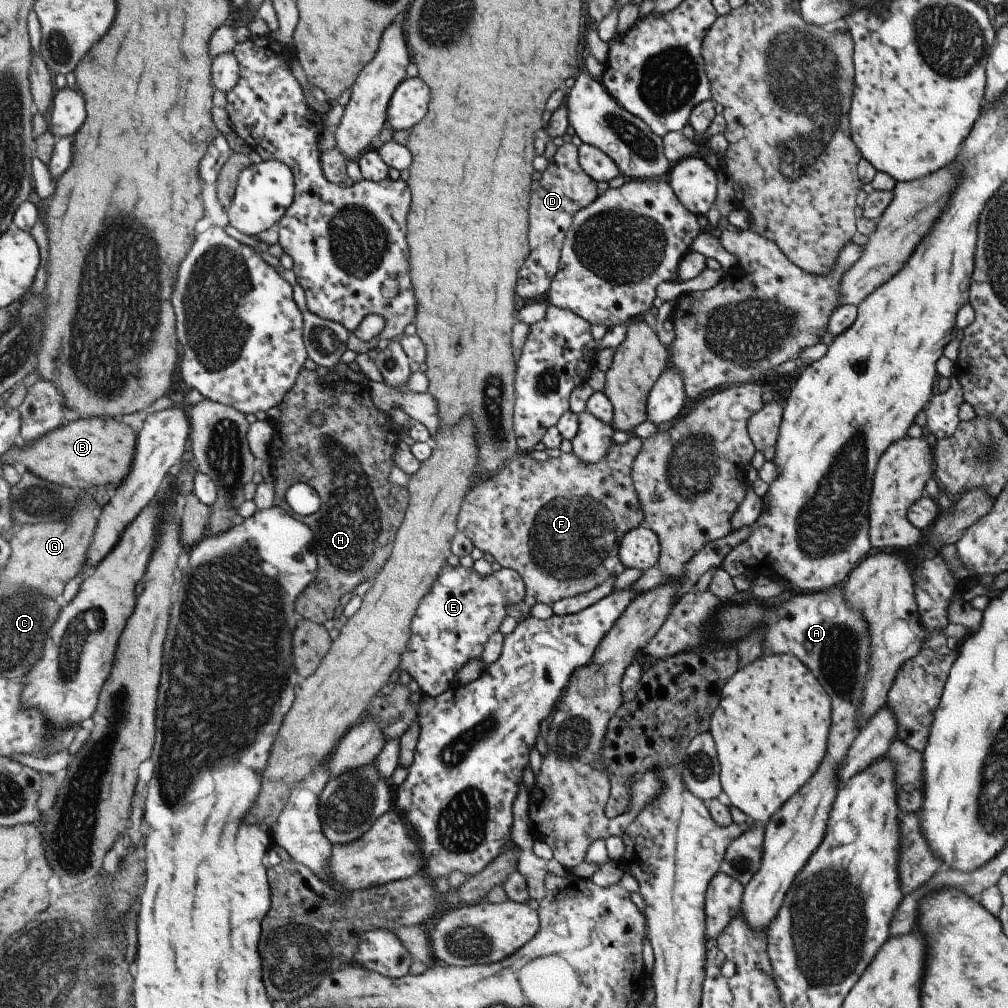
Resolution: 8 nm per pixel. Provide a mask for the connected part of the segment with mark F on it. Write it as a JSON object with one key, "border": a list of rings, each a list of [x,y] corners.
{"border":[[[630,434],[629,440],[624,444],[613,444],[607,451],[607,454],[603,456],[603,460],[597,462],[597,464],[585,464],[585,462],[581,462],[579,458],[575,458],[571,453],[561,453],[556,458],[549,457],[547,460],[539,461],[527,457],[527,453],[518,452],[514,458],[511,458],[511,462],[507,466],[503,466],[499,472],[489,476],[483,475],[478,477],[475,484],[469,489],[469,492],[465,494],[463,502],[461,502],[461,508],[459,508],[459,514],[457,514],[457,520],[455,520],[457,531],[462,532],[472,542],[473,547],[479,548],[483,553],[488,552],[491,554],[501,568],[508,568],[519,574],[519,578],[521,578],[524,584],[523,600],[519,605],[511,604],[511,606],[506,608],[507,614],[510,614],[517,622],[524,619],[524,616],[529,613],[533,605],[547,604],[550,607],[557,600],[563,600],[576,594],[583,594],[599,586],[607,578],[616,576],[619,568],[623,568],[618,557],[618,546],[621,537],[628,530],[643,525],[641,504],[637,500],[630,471],[635,456],[639,454],[639,450],[641,450],[641,439]]]}

